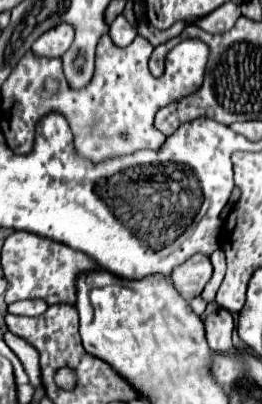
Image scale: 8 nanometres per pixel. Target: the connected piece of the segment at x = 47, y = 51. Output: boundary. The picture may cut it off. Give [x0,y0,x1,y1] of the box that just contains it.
[39,23,75,57]

